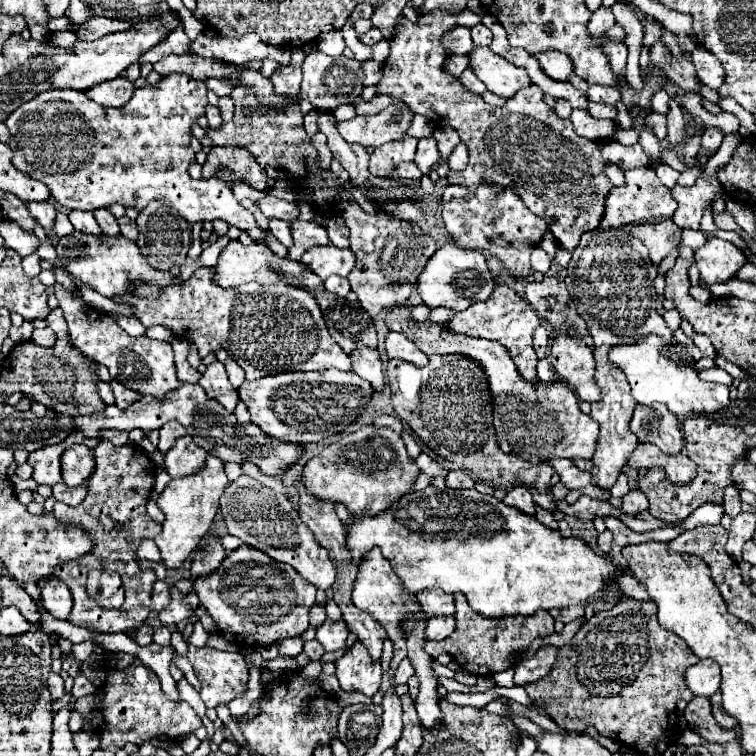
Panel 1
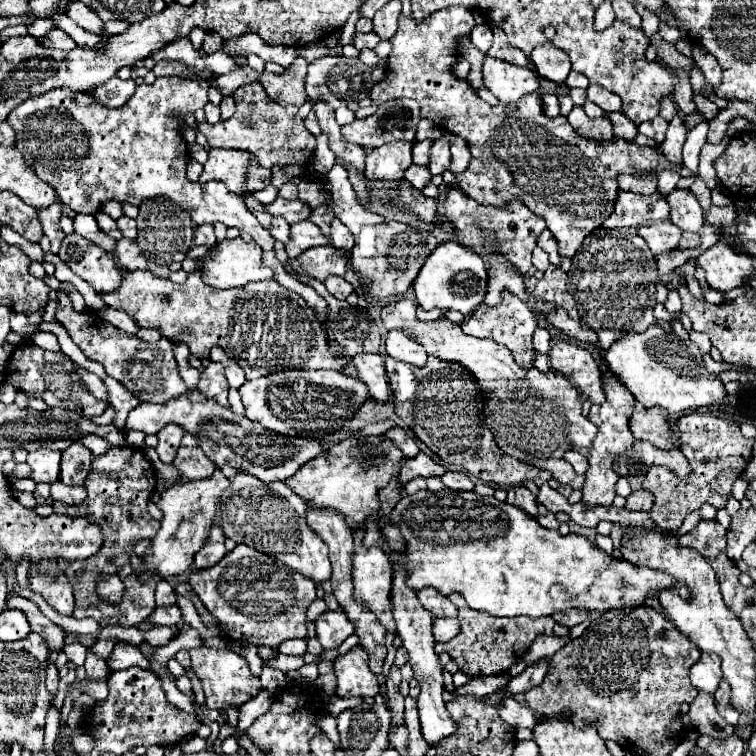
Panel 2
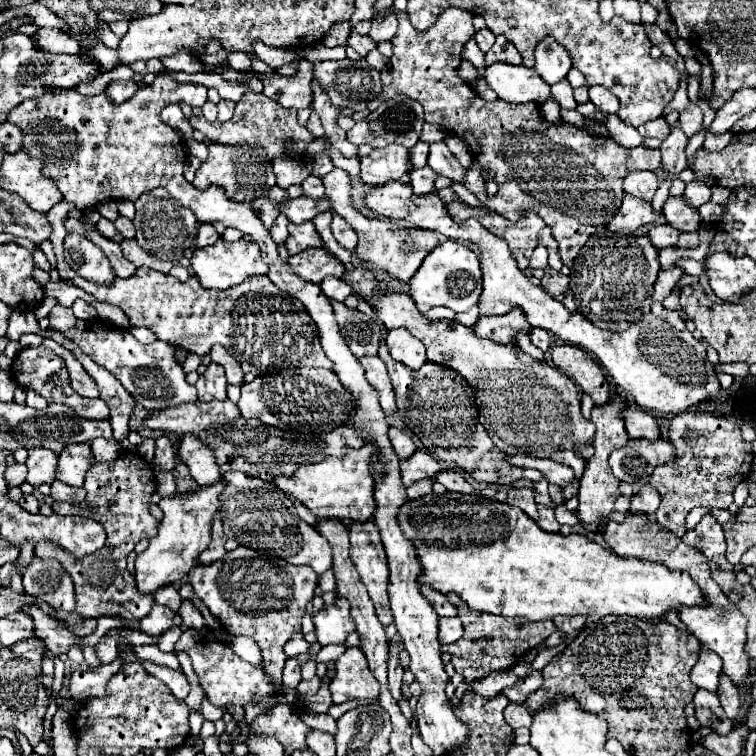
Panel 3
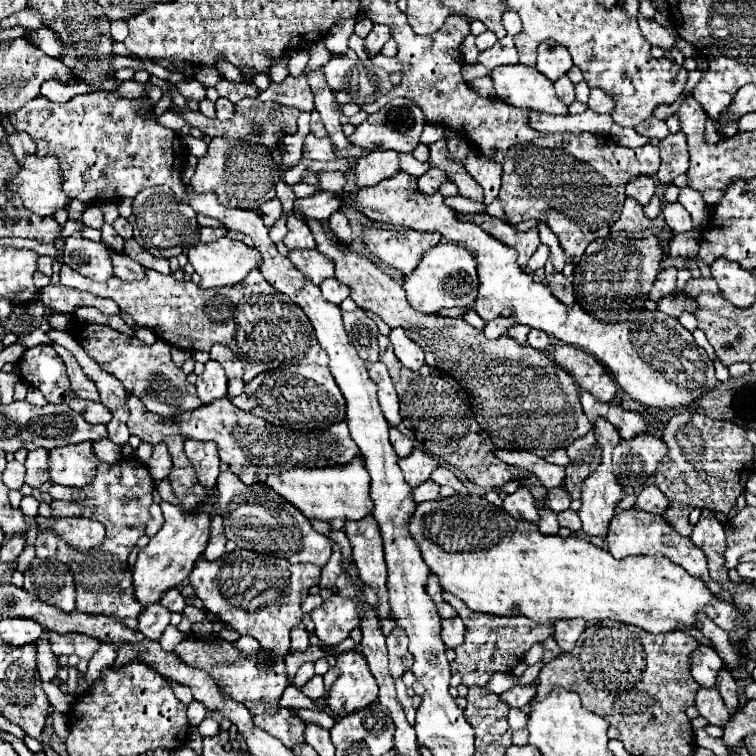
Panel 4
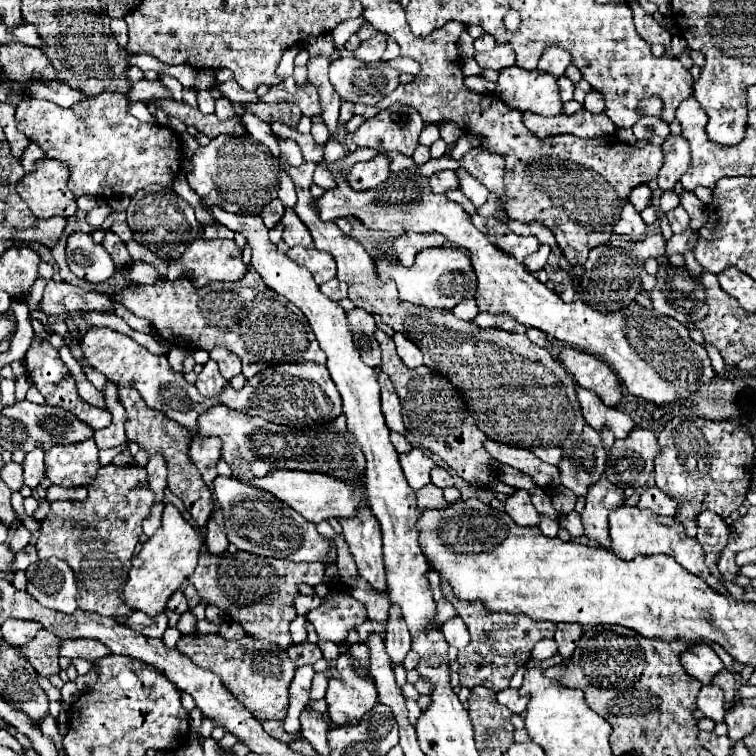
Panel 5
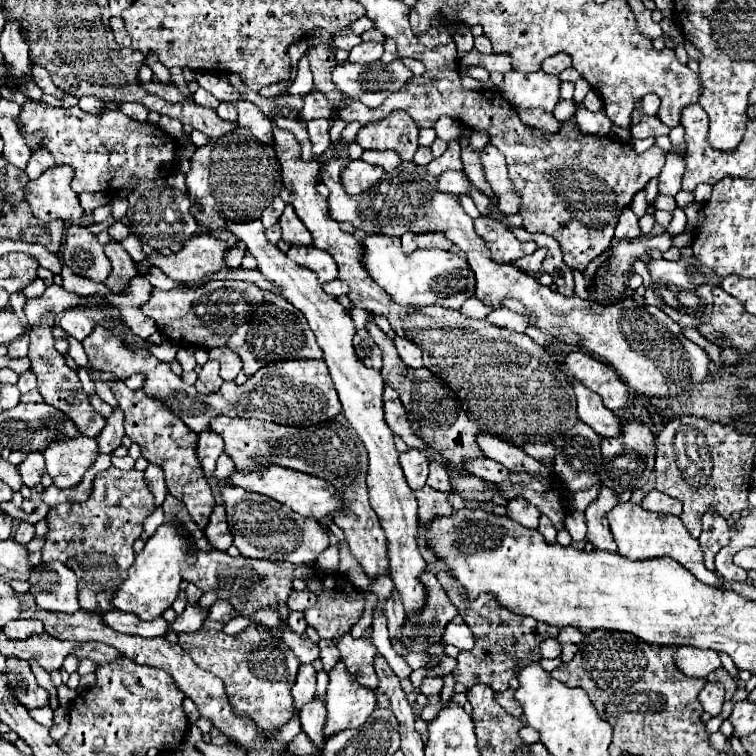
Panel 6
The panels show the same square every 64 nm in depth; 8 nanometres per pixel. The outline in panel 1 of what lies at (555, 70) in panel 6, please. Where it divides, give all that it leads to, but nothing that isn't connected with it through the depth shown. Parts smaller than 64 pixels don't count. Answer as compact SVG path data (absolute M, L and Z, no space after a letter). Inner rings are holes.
M544 50L544 52L534 54L534 58L538 60L544 74L558 82L566 82L574 70L572 60L564 52L558 52L558 50Z

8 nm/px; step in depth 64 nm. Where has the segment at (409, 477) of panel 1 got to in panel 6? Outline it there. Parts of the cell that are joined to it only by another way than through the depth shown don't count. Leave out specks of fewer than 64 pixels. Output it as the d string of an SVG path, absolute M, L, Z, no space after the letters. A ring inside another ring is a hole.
M268 466L268 470L254 470L254 472L240 472L240 470L234 470L228 478L226 478L226 484L232 484L232 486L240 486L248 492L256 492L256 494L264 494L268 498L274 498L278 500L280 504L288 506L290 510L302 514L302 516L314 516L316 520L324 518L326 514L332 514L336 510L342 508L342 502L338 500L338 492L328 486L324 480L316 478L316 476L310 476L310 474L304 474L304 472L296 472L296 470L290 470L290 468L282 468L282 466Z

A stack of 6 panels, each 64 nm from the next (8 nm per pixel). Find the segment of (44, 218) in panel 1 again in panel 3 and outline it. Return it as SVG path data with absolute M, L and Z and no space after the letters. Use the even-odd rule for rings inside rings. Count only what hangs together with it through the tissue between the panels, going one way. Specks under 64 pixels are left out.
M62 200L46 214L52 226L50 242L58 258L60 278L96 296L98 300L120 306L132 326L150 328L160 340L180 346L186 352L194 352L198 356L208 354L214 344L222 344L242 364L244 382L250 382L268 372L280 372L284 368L332 368L324 350L320 348L316 324L312 324L312 318L300 300L288 296L286 292L280 292L276 284L272 284L266 276L252 276L244 280L244 284L228 290L206 290L200 286L196 276L186 282L176 282L176 278L160 274L146 266L140 266L132 278L114 278L110 286L84 280L72 268L68 268L62 254L66 236L64 220L72 208L74 204Z

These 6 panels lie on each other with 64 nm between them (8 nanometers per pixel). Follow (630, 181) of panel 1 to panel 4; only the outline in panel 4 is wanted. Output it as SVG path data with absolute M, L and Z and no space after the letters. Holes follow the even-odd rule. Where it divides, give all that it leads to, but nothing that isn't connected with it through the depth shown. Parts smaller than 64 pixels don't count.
M626 198L626 204L622 208L622 216L612 226L612 232L642 232L648 226L650 226L650 220L644 216L642 206L636 200Z

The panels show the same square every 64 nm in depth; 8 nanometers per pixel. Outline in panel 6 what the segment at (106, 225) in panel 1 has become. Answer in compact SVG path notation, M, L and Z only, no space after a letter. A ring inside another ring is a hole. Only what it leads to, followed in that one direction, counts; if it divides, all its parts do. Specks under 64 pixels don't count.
M110 240L110 244L104 250L106 250L106 256L112 262L112 272L110 272L110 276L108 276L108 280L104 284L112 294L124 294L130 280L138 274L136 268L134 268L134 260L122 248L120 242Z

